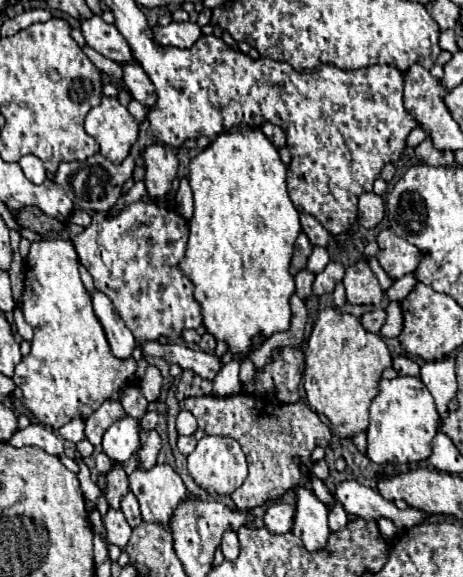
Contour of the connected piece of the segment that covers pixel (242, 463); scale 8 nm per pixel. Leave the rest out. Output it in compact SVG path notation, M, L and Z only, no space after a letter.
M204 436L196 450L188 456L188 474L192 476L192 480L204 488L208 494L232 494L236 488L240 488L246 480L246 456L240 448L240 444L236 444L236 440L228 440L222 436Z

